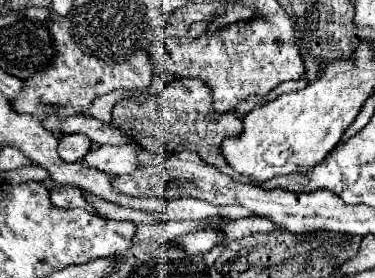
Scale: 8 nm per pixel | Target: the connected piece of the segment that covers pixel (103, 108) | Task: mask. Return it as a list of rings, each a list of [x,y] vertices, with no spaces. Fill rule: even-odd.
[[[112,92],[112,94],[106,94],[106,96],[100,96],[100,98],[96,98],[94,100],[94,104],[92,104],[92,108],[86,112],[88,116],[94,116],[94,118],[100,118],[100,120],[104,120],[104,122],[110,122],[112,120],[112,108],[114,108],[114,104],[116,102],[120,102],[122,98],[126,98],[126,96],[132,96],[130,92]]]

